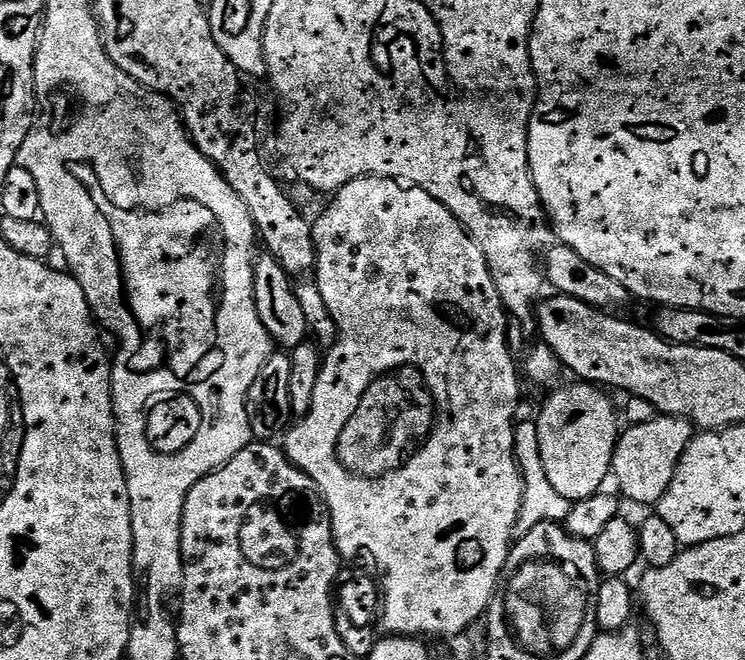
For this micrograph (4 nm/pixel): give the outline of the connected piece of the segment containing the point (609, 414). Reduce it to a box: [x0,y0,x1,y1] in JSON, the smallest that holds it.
[534,383,622,502]

